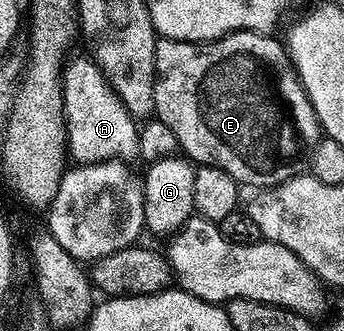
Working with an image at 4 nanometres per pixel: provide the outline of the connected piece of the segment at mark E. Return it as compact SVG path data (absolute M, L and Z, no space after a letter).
M237 30L234 34L225 34L211 42L177 42L171 38L162 38L154 43L154 114L157 121L168 124L178 141L178 149L191 163L200 166L215 166L228 176L232 176L243 187L265 188L286 182L307 169L310 154L320 137L318 117L306 95L304 84L298 79L298 70L290 59L287 47L269 33L252 30Z

